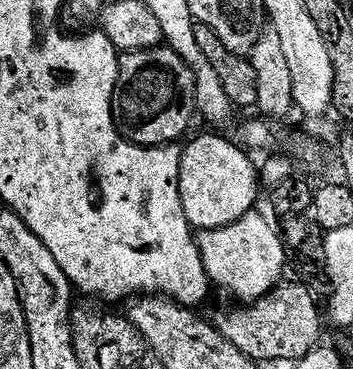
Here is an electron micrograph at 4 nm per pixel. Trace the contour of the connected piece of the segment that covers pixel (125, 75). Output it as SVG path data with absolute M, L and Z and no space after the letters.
M168 45L152 47L150 51L135 51L126 54L120 60L117 72L117 88L113 91L113 120L117 122L117 130L129 143L138 147L164 147L178 142L177 138L195 119L195 100L193 90L195 81L193 71Z

